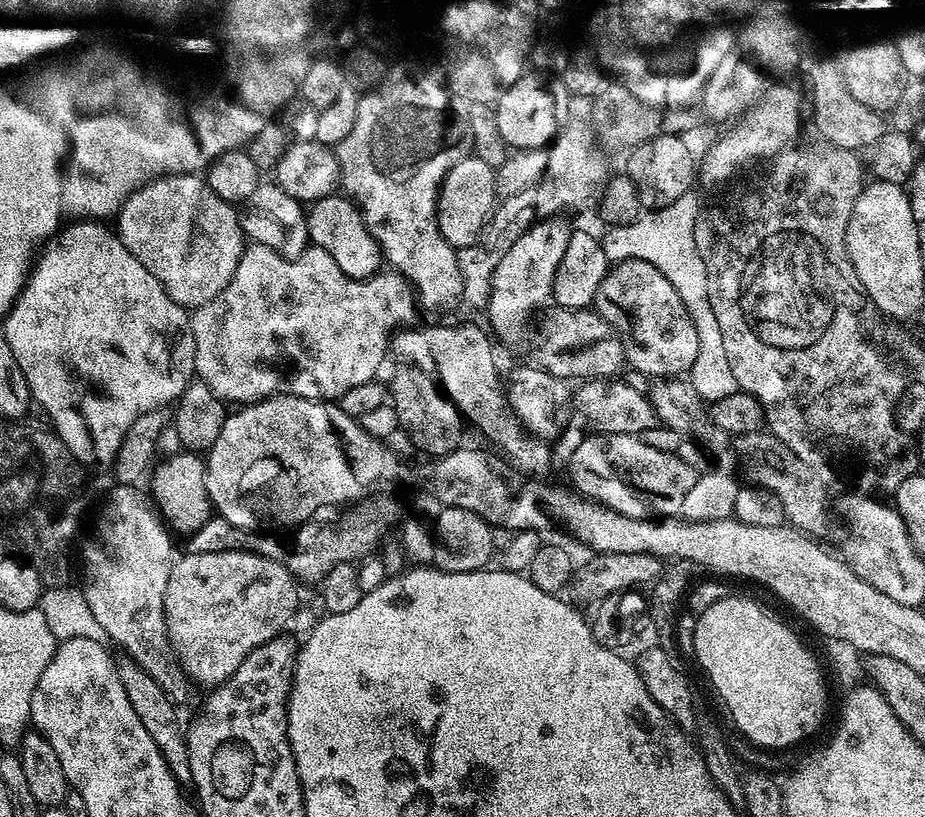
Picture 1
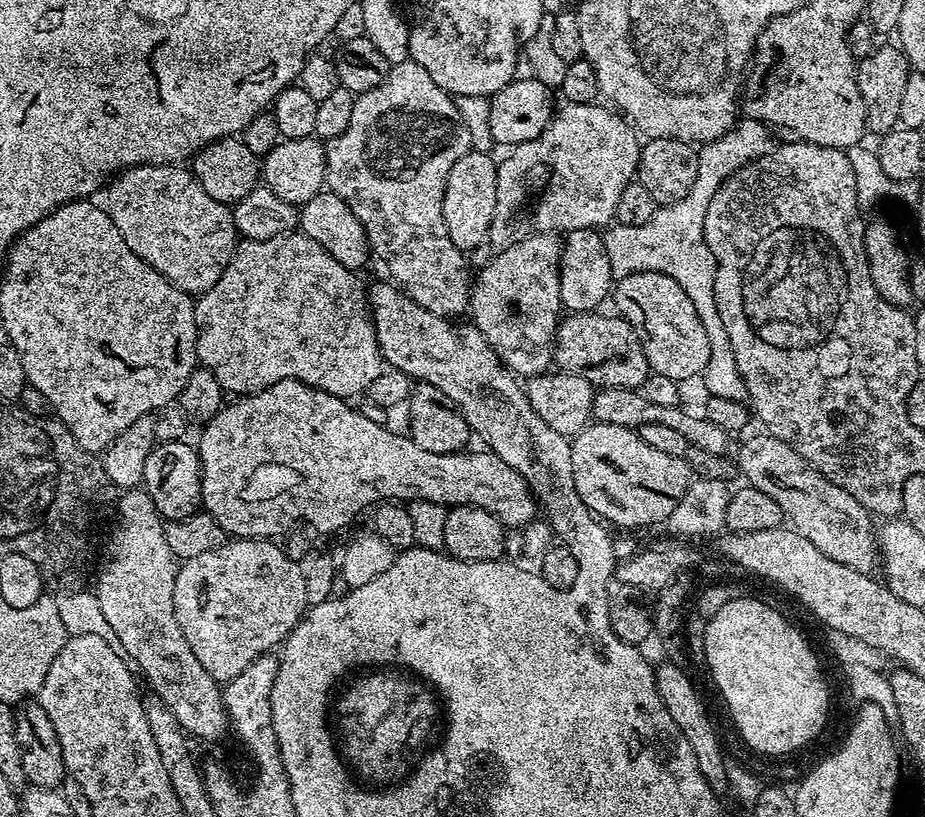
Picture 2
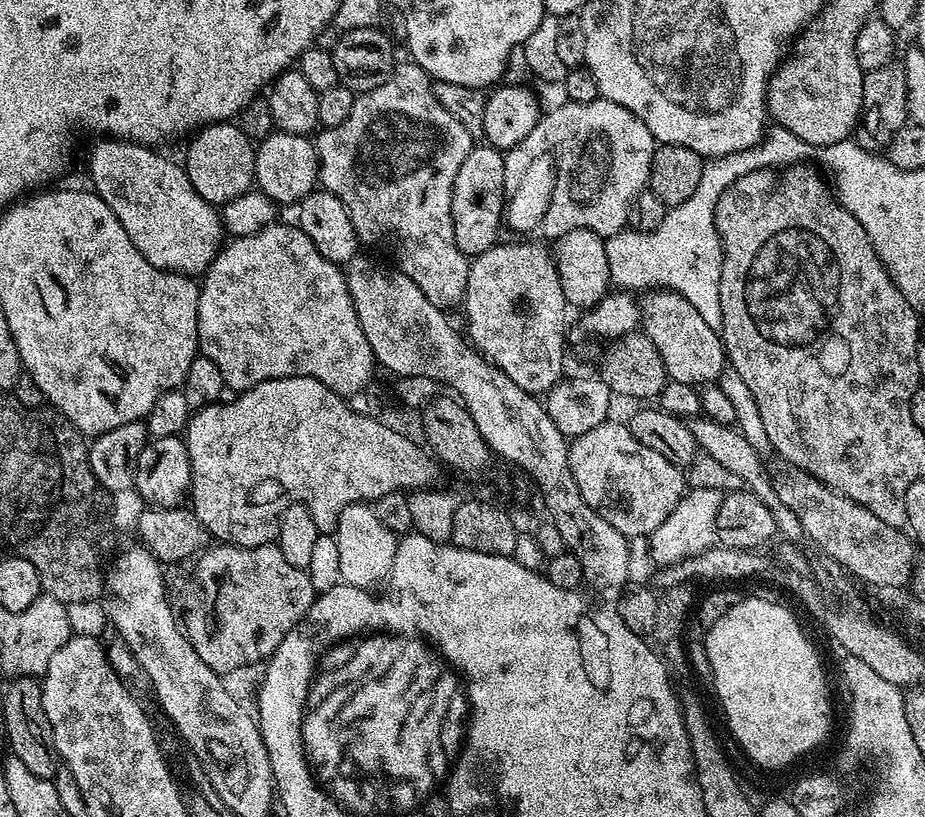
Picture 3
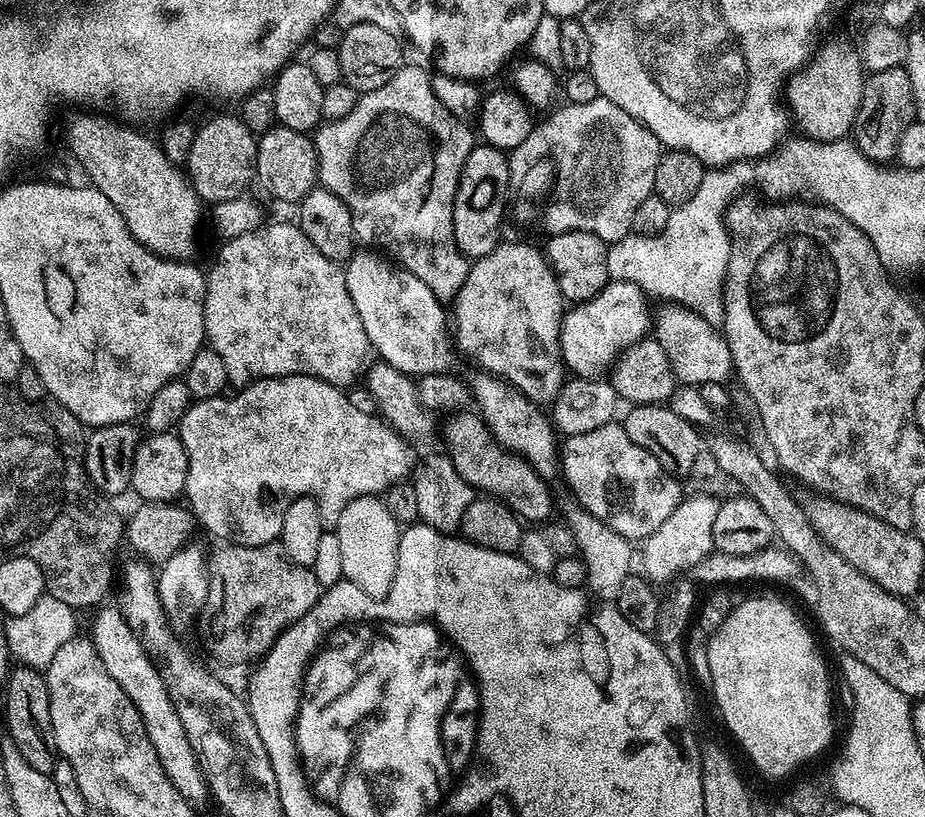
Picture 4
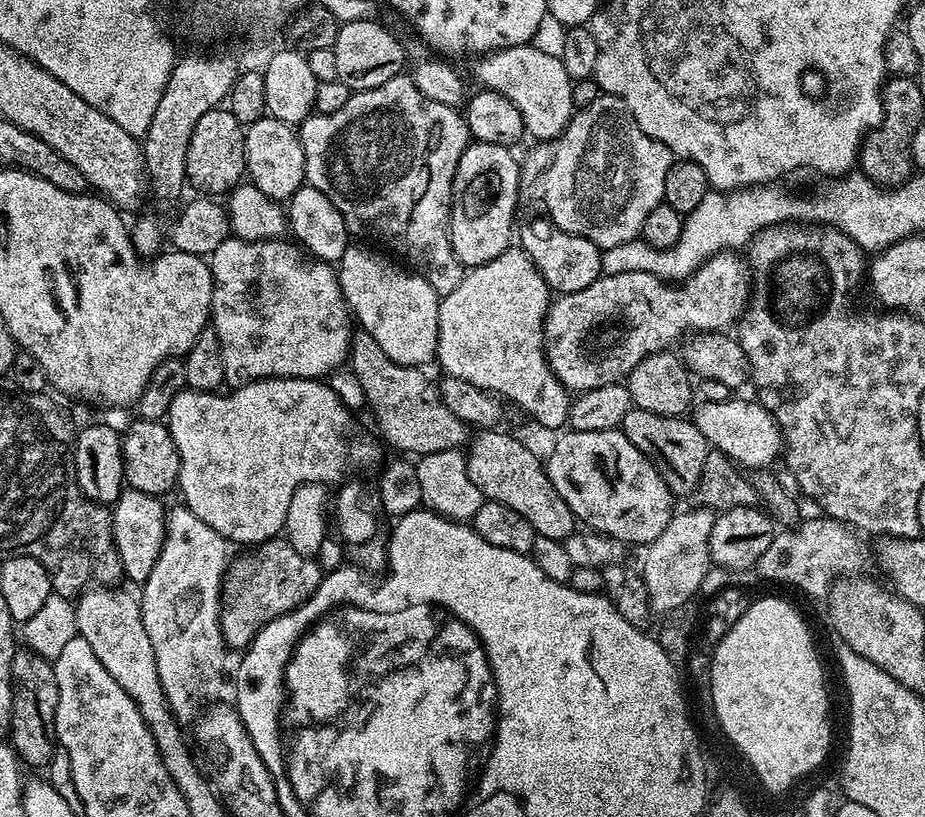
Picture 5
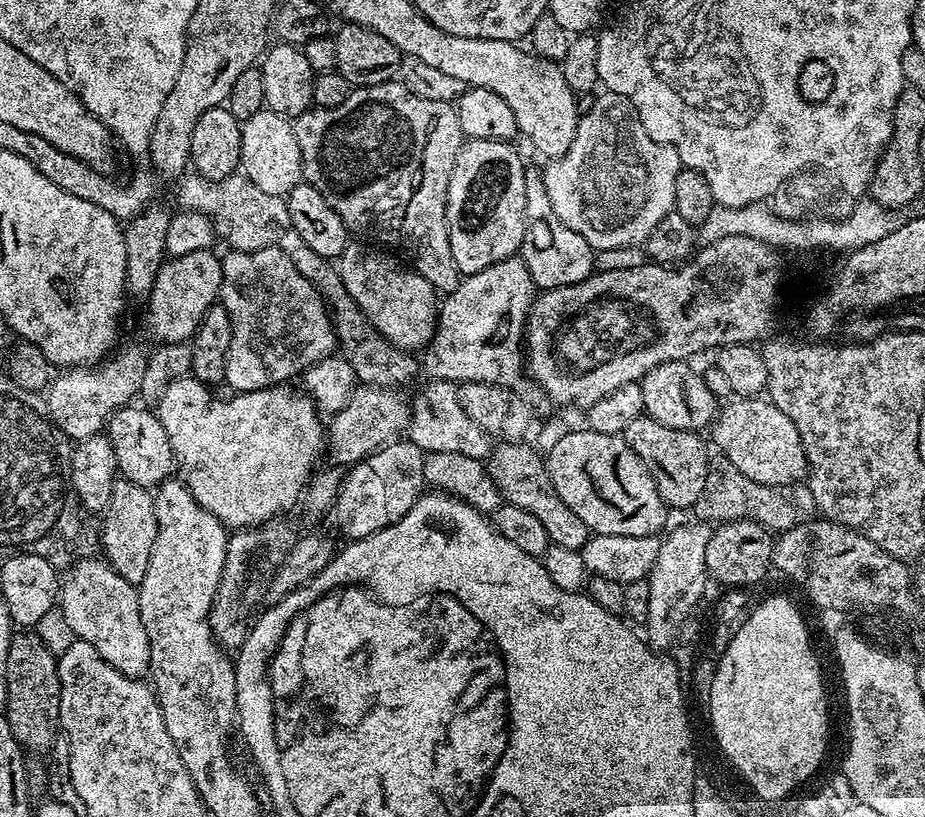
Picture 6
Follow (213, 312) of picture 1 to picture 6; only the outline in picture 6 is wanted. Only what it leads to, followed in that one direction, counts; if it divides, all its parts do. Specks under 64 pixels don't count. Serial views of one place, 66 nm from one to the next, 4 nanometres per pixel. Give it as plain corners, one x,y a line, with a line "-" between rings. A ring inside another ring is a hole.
267,248
266,250
254,250
253,252
229,251
227,255
228,257
225,255
222,260
222,286
220,287
218,300
230,314
232,333
230,334
230,350
226,350
224,384
227,387
232,387
231,391
233,393
253,392
254,390
283,385
285,382
291,381
288,380
291,376
299,377
308,368
318,363
318,361
326,359
337,351
336,331
332,325
330,309
326,301
321,298
320,291
309,280
302,278
302,274
298,274
298,270
294,270
294,262
290,262
290,258
286,258
286,254
282,254
282,250

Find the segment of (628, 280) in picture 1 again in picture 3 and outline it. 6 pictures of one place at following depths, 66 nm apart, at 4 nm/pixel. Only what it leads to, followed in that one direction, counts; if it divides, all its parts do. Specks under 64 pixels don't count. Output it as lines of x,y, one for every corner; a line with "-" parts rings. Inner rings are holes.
657,288
643,293
644,297
638,300
638,320
642,325
643,335
654,342
658,348
658,354
662,354
662,362
668,371
669,381
686,383
693,386
708,386
713,382
719,381
720,376
726,371
726,353
724,341
717,329
706,326
706,321
702,319
702,314
682,298
682,294
669,292
666,288

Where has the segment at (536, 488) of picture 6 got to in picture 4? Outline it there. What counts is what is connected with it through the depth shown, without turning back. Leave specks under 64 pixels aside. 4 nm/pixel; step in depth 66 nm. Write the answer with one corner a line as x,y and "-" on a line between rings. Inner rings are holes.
475,411
457,412
447,417
448,425
444,428
444,436
448,439
447,455
451,457
454,468
477,493
487,494
495,499
503,500
521,521
544,520
552,512
552,492
548,489
545,478
536,467
525,460
519,453
504,448
492,436
491,430
484,423
484,419

